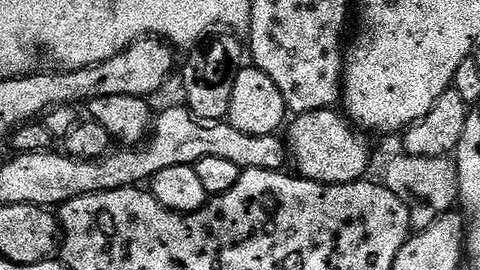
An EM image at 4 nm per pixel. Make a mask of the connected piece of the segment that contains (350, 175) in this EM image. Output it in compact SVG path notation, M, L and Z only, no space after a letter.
M323 108L293 115L287 132L286 147L291 163L296 163L295 171L303 179L319 184L353 184L369 175L368 163L372 160L372 152L368 149L369 137L357 131L339 111Z

